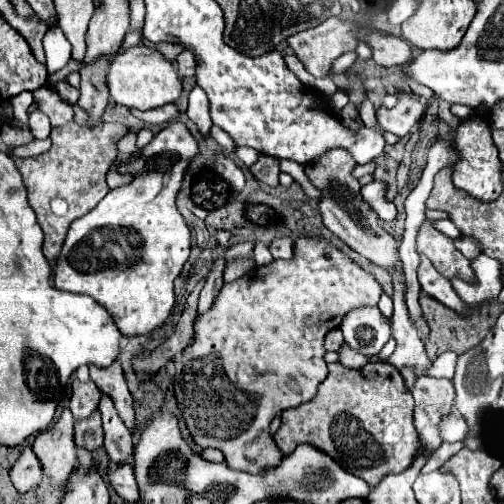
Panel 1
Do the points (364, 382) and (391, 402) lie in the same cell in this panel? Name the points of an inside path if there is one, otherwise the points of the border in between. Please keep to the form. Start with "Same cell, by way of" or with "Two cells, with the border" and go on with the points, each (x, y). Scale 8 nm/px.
Same cell, by way of (375, 397)

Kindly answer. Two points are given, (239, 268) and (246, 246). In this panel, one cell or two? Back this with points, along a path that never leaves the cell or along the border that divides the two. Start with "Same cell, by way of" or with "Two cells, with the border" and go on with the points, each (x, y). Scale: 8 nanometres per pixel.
Two cells, with the border (226, 264), (236, 262), (241, 258), (248, 258), (253, 260)

